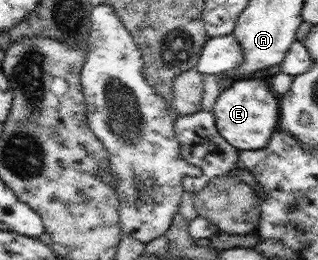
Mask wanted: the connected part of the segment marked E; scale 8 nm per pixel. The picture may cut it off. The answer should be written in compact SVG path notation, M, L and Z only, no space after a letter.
M238 78L225 85L213 113L218 131L231 146L242 151L259 150L267 146L272 134L279 129L279 96L263 78Z

